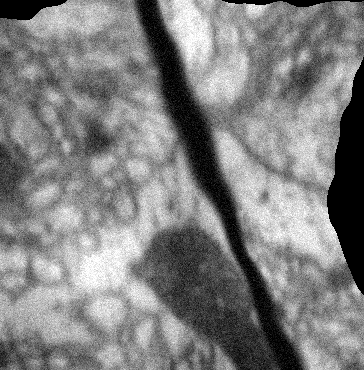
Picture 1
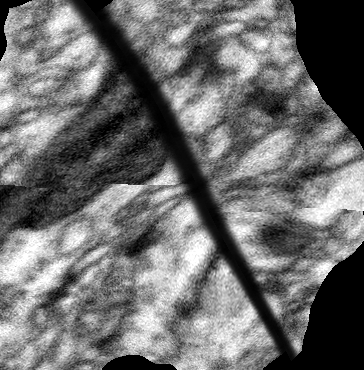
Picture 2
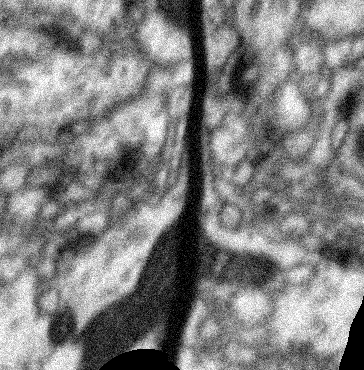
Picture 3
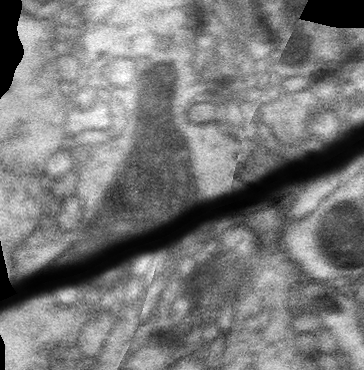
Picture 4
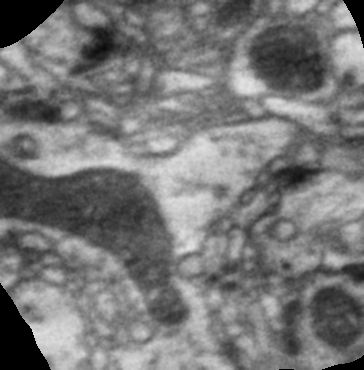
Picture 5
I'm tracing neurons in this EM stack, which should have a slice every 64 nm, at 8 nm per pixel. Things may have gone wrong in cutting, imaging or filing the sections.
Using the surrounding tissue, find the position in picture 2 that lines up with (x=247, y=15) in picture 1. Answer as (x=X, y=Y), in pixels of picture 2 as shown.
(x=327, y=264)

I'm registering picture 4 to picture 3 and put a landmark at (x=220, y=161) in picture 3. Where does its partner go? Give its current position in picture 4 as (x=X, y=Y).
(x=249, y=172)

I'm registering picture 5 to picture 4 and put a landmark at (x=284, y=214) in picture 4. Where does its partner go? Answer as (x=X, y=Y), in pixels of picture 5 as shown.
(x=248, y=103)

